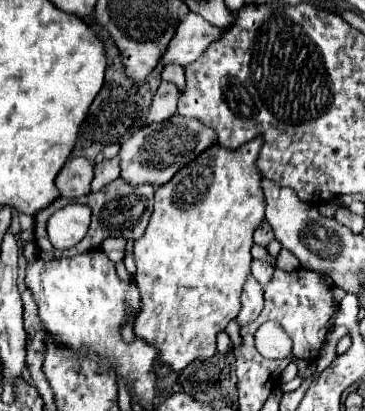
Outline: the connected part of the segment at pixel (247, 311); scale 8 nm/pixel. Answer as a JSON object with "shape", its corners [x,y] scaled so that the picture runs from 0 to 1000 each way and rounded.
{"shape":[[[677,674],[660,713],[660,757],[649,766],[655,791],[677,791],[677,781],[693,781],[721,752],[721,698],[699,684],[699,674]]]}

